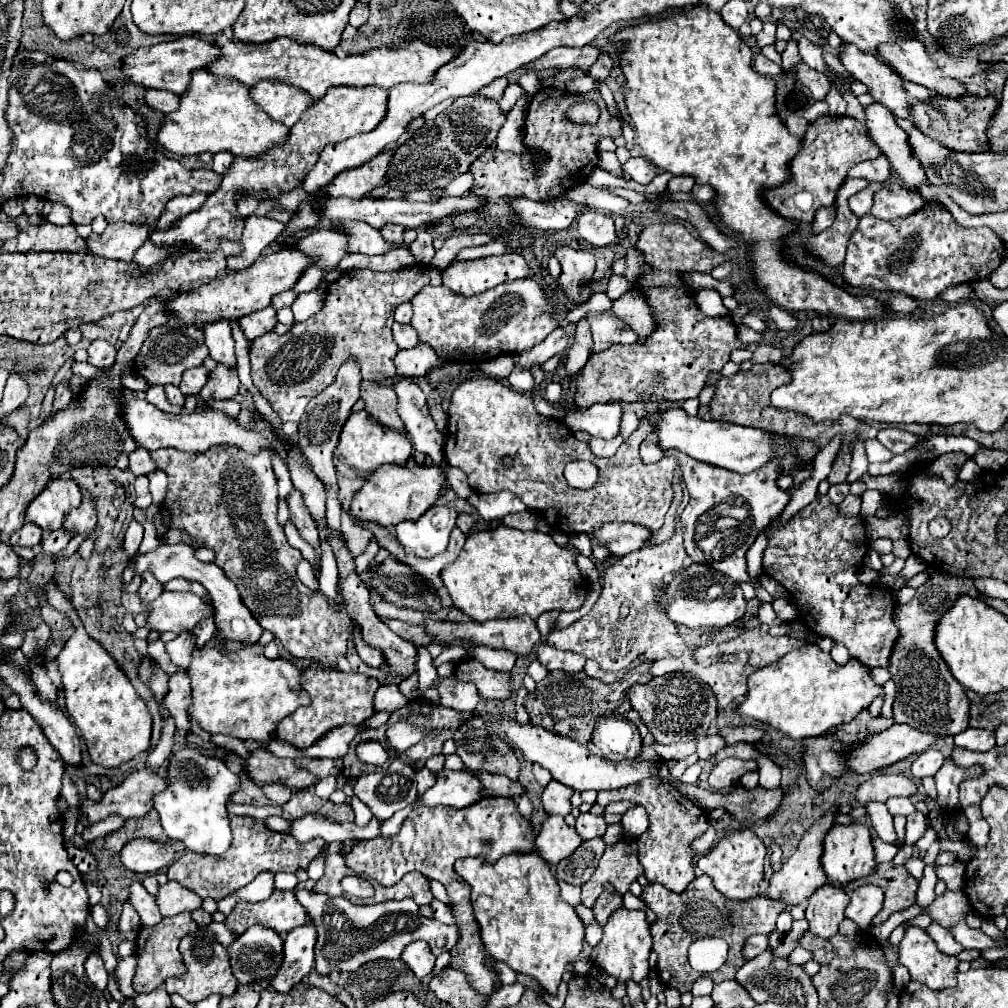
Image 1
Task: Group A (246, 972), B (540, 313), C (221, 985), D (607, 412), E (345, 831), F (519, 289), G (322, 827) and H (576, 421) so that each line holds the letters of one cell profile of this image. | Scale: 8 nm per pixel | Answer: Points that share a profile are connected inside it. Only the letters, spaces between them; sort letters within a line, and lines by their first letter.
A
B F
C
D H
E G

